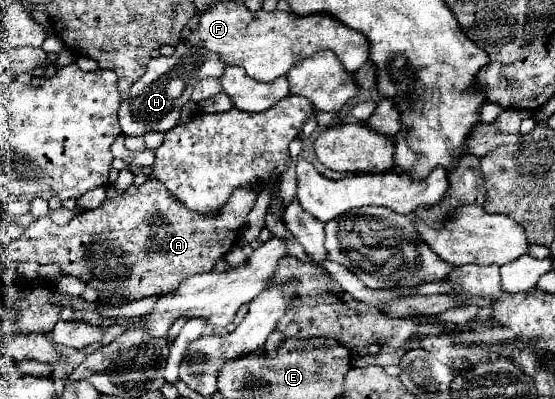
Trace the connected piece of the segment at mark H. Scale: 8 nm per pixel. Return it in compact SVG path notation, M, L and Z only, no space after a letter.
M176 45L172 57L156 57L148 63L146 73L130 87L128 97L120 101L118 123L124 135L142 137L150 131L166 133L180 123L180 109L190 101L194 85L206 77L222 77L226 65L216 57L216 53L204 53L204 49L188 49L186 45Z

